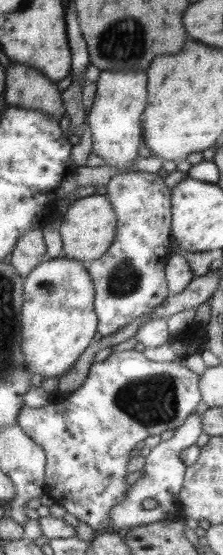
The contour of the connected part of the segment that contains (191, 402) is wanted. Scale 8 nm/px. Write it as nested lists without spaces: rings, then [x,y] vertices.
[[[124,350],[119,352],[113,352],[105,360],[94,363],[87,373],[87,377],[83,382],[83,385],[69,394],[69,397],[60,395],[55,398],[54,401],[47,402],[44,406],[39,408],[32,408],[23,406],[23,409],[17,415],[16,423],[18,427],[24,431],[24,433],[32,440],[35,444],[38,444],[44,449],[46,454],[46,471],[45,471],[45,492],[44,494],[49,496],[56,505],[63,506],[67,512],[72,513],[79,519],[84,521],[91,527],[95,533],[101,533],[105,531],[114,531],[109,523],[109,512],[115,506],[118,505],[126,497],[125,485],[127,484],[126,478],[129,474],[127,471],[127,464],[133,453],[136,451],[136,445],[141,441],[144,441],[151,436],[159,436],[164,431],[177,430],[181,428],[181,425],[185,423],[185,419],[188,418],[191,413],[196,413],[197,405],[201,403],[202,395],[199,391],[199,380],[200,375],[191,371],[182,365],[181,362],[175,361],[164,361],[156,362],[151,361],[145,357],[144,352],[137,350]]]

